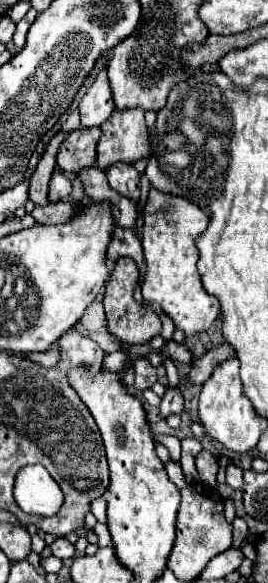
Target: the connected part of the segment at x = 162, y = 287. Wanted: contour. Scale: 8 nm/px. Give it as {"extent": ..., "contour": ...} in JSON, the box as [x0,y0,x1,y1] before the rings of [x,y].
{"extent":[140,188,220,336],"contour":[[[150,188],[148,202],[144,206],[144,226],[140,232],[144,258],[146,258],[146,278],[142,284],[142,296],[146,302],[158,302],[162,310],[174,320],[176,328],[194,336],[206,332],[220,314],[218,298],[210,296],[196,270],[198,250],[194,238],[198,238],[210,224],[210,216],[182,196],[160,192]]]}

